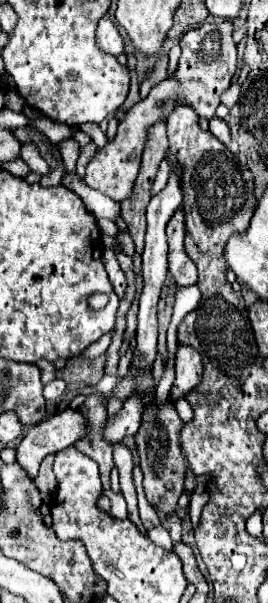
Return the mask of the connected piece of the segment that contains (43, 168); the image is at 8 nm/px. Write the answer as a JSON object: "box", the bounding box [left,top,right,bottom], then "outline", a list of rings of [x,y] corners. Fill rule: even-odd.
{"box":[20,142,50,174],"outline":[[[24,142],[22,144],[22,150],[20,150],[20,156],[32,168],[32,172],[48,174],[50,168],[48,168],[46,160],[40,156],[40,150],[38,150],[38,144],[36,142]]]}

